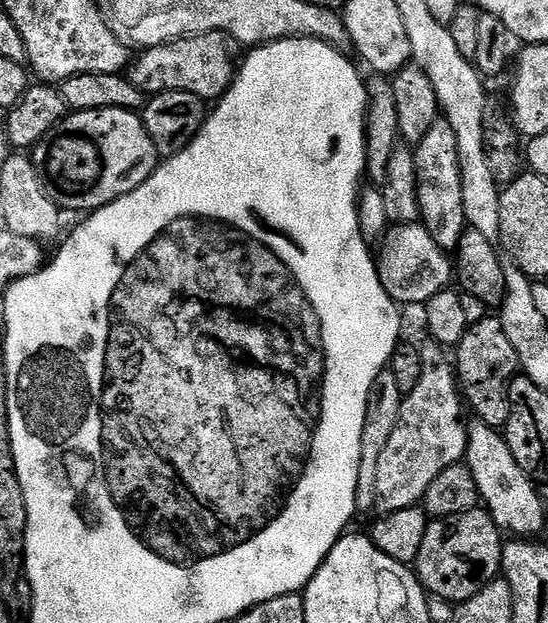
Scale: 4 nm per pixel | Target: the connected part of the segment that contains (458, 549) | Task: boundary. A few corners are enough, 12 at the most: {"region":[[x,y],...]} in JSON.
{"region":[[484,509],[433,519],[417,581],[448,603],[501,575],[503,532]]}

